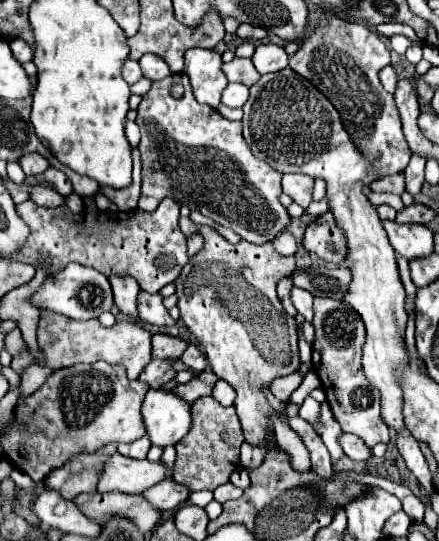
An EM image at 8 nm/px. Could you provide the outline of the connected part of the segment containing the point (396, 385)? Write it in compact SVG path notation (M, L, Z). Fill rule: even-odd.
M292 68L274 74L264 74L250 88L250 98L244 106L244 138L254 156L270 164L278 172L300 172L312 178L326 180L326 196L330 210L348 240L348 258L344 266L352 270L352 282L346 302L362 316L366 324L366 344L362 354L362 368L366 380L382 394L382 420L396 432L404 430L404 398L398 372L408 366L408 352L404 346L404 332L408 314L404 310L404 286L398 274L396 252L390 246L382 222L364 198L362 186L368 186L382 176L372 168L368 158L352 144L340 114L328 98L306 78Z

